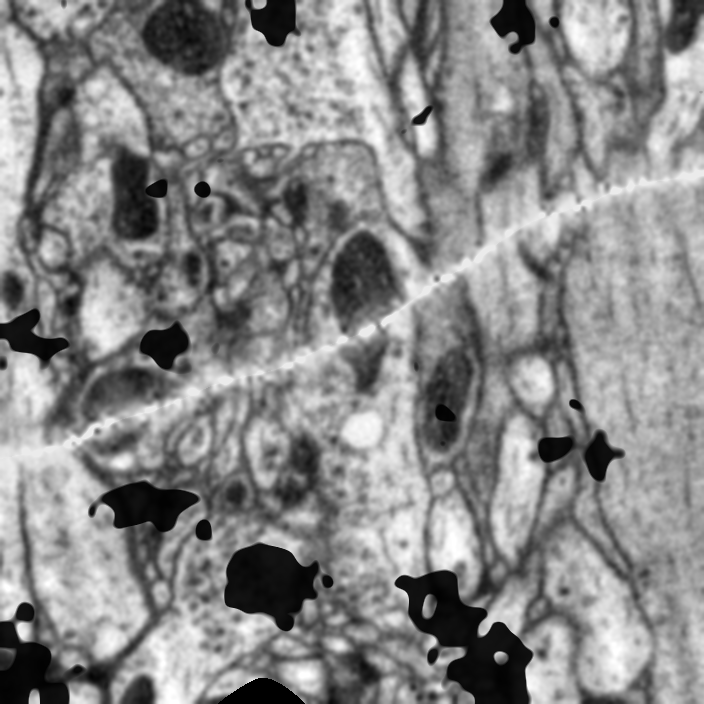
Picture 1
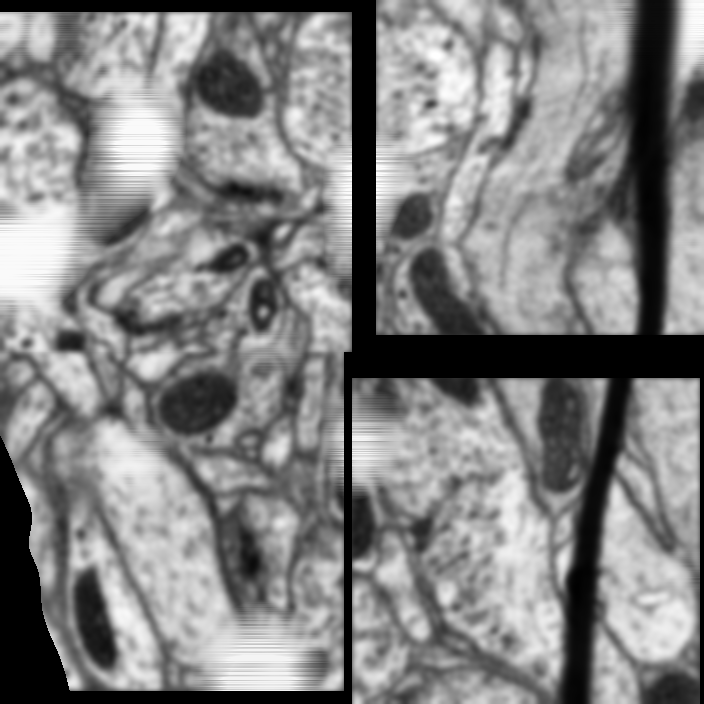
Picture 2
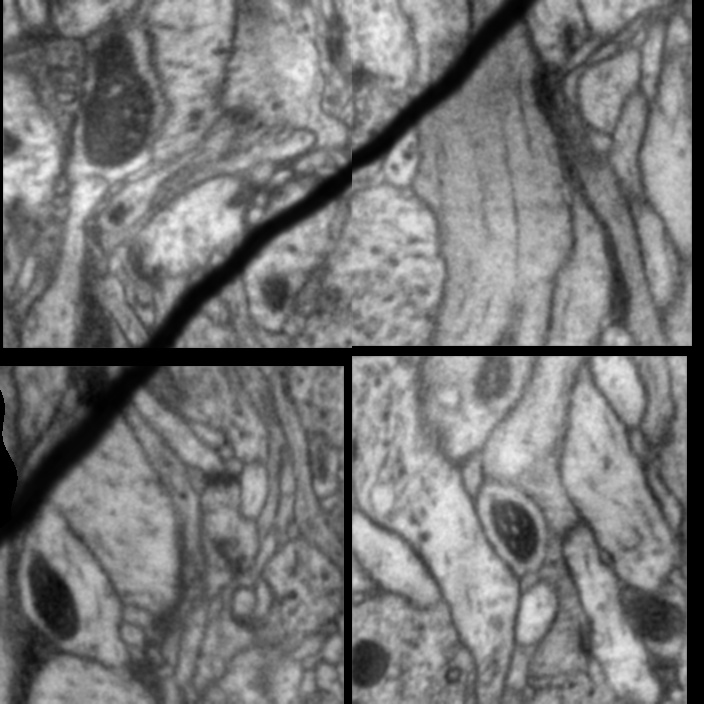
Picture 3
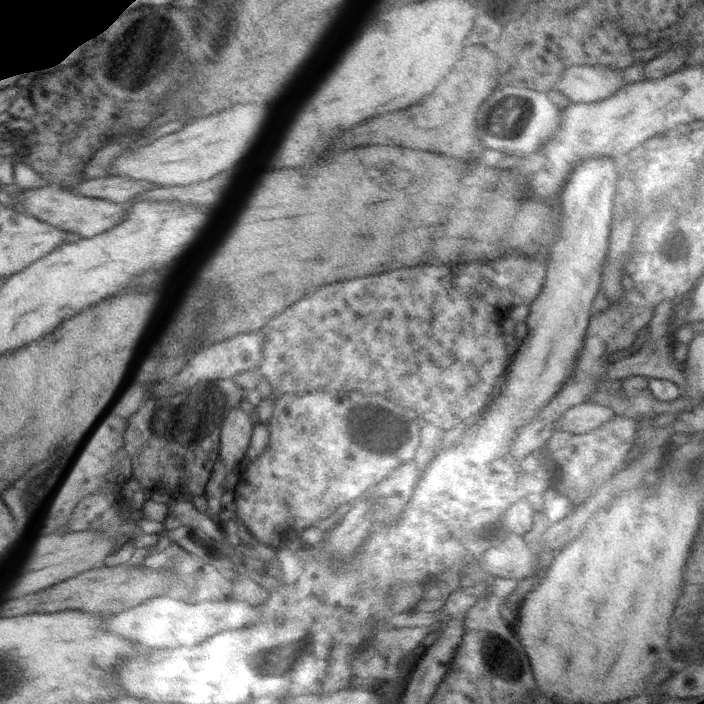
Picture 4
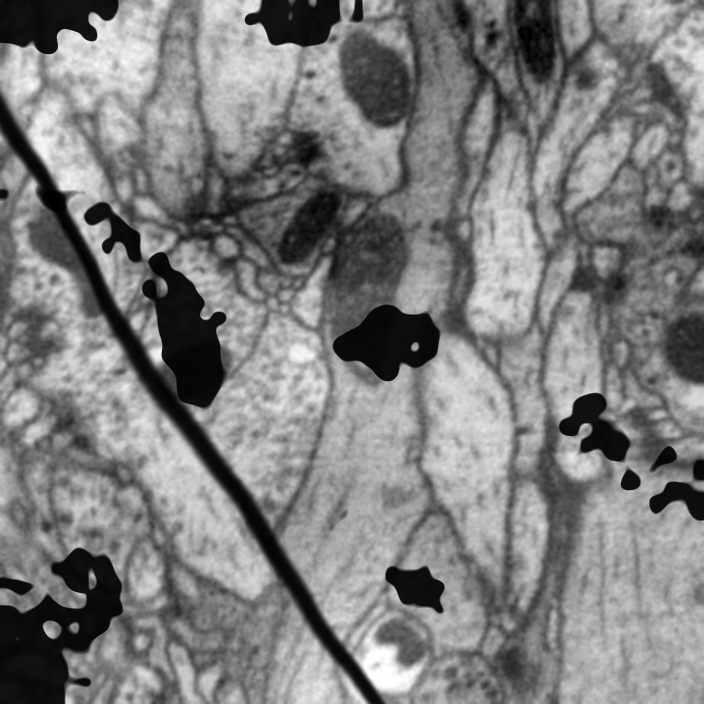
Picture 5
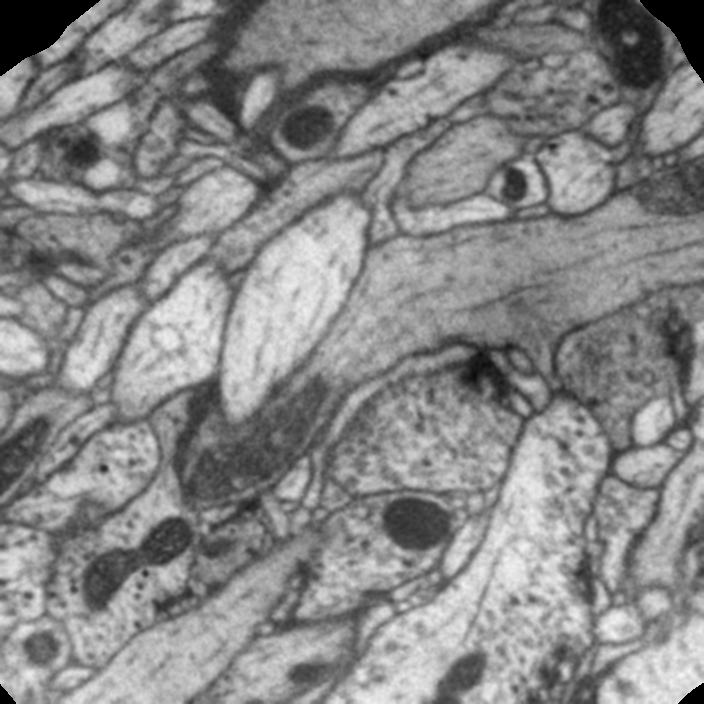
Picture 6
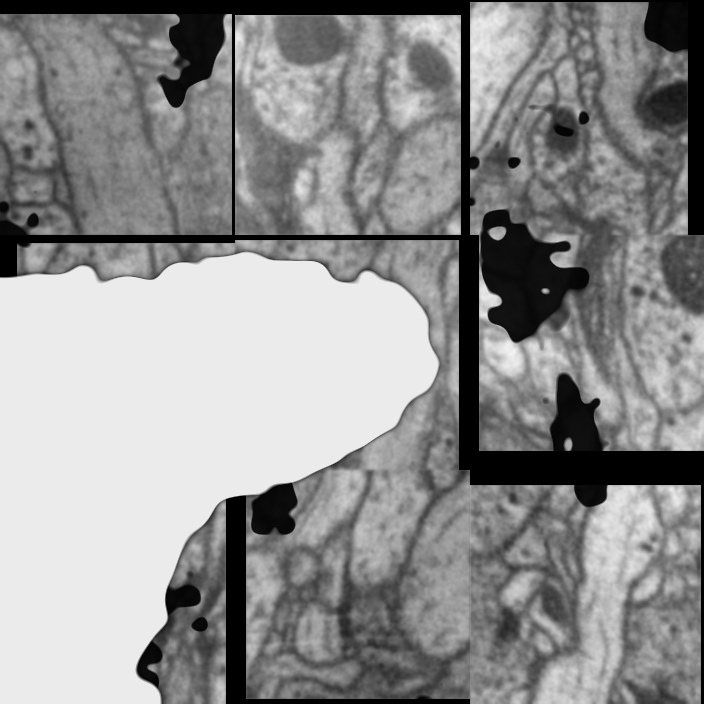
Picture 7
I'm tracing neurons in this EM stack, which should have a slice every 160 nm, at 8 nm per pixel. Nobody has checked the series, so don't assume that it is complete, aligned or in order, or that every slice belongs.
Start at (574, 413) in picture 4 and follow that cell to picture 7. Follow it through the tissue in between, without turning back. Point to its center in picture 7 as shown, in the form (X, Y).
(551, 612)

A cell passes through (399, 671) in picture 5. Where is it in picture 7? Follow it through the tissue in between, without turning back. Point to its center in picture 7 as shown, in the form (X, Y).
(28, 188)

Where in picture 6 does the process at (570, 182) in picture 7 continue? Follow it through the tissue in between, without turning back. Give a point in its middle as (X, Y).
(292, 486)

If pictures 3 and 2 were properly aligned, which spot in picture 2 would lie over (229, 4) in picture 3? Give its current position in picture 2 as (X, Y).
(196, 85)

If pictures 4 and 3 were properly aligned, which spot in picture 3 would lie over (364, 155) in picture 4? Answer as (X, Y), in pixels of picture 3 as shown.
(523, 403)

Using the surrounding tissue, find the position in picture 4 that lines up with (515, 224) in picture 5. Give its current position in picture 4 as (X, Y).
(127, 240)

